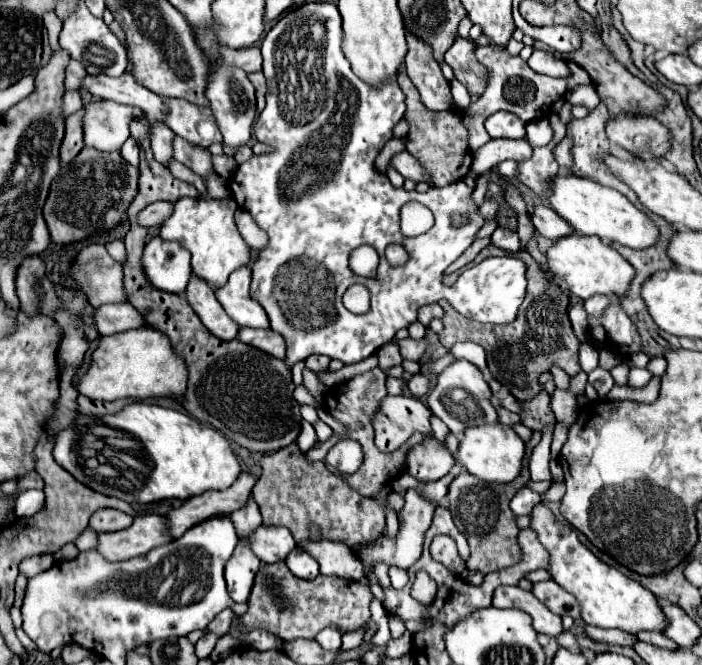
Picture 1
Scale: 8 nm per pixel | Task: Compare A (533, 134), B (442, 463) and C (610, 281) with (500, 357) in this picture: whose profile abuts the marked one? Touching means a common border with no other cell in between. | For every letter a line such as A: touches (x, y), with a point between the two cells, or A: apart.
A: apart
B: apart
C: touches (549, 276)

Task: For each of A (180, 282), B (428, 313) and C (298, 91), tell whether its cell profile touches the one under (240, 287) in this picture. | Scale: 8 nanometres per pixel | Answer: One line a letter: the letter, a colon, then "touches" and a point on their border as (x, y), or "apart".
A: apart
B: apart
C: touches (258, 301)

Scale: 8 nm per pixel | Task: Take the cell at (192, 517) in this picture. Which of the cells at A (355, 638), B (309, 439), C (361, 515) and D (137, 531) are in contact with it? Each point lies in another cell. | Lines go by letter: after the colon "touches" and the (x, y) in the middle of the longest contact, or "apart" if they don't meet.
A: apart
B: apart
C: touches (253, 487)
D: touches (169, 527)

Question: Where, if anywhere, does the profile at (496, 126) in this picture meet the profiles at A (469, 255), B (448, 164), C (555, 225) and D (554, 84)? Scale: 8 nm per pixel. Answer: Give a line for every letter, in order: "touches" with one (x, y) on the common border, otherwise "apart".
A: apart
B: apart
C: apart
D: touches (495, 113)

